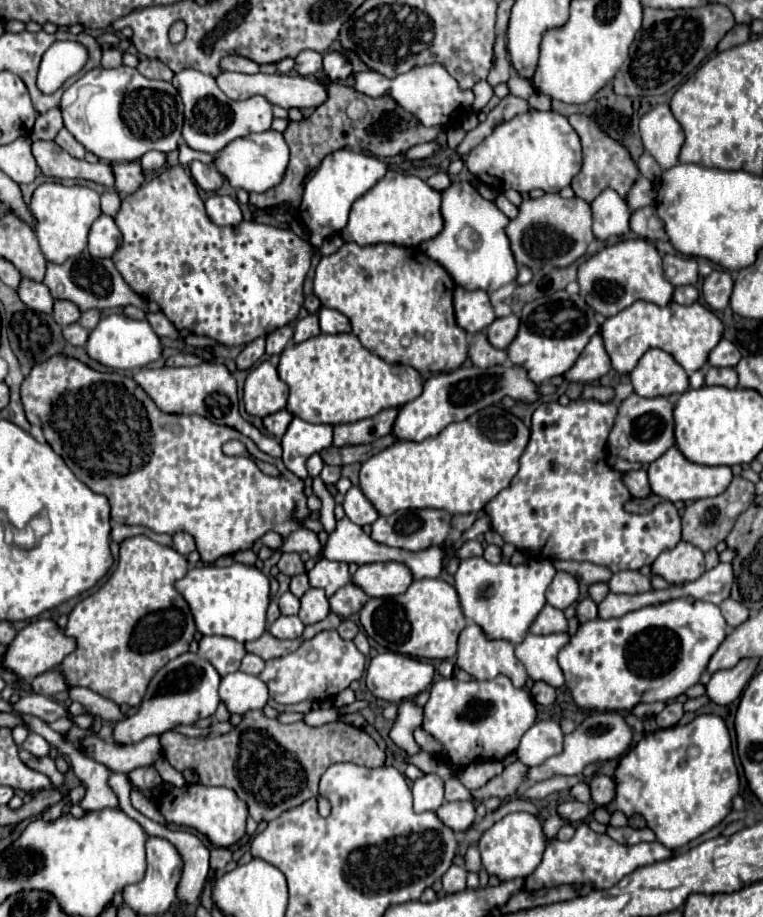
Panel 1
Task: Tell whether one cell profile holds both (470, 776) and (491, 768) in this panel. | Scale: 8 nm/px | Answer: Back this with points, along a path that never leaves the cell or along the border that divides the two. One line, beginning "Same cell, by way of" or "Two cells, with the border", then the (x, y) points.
Same cell, by way of (480, 771)

